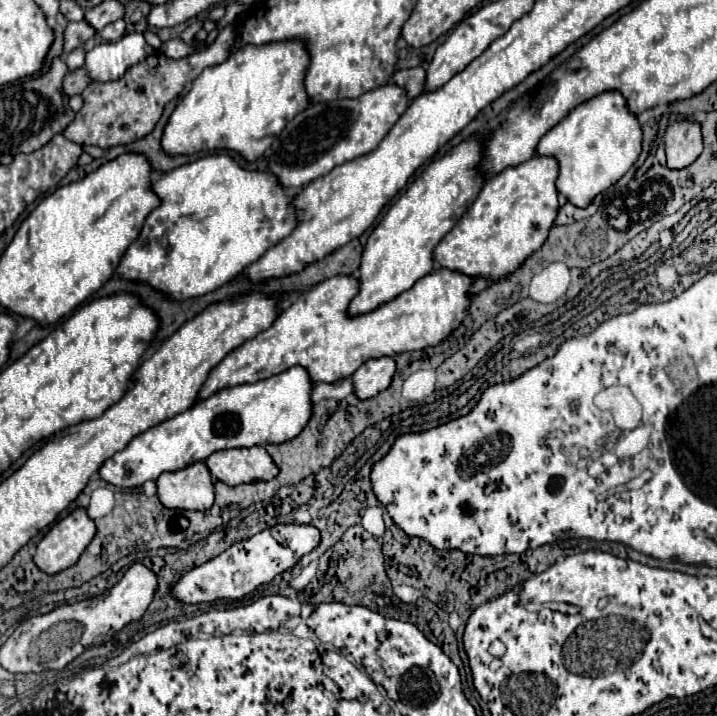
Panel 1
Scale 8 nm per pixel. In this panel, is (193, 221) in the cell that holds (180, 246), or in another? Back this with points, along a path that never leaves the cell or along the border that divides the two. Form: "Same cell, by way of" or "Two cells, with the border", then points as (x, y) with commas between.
Same cell, by way of (184, 233)

